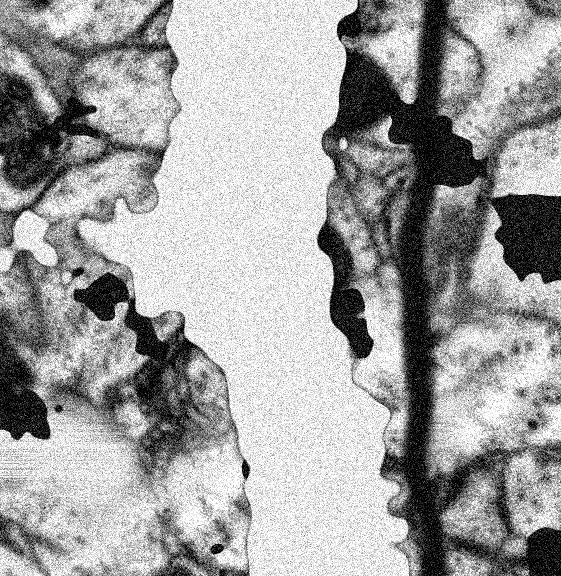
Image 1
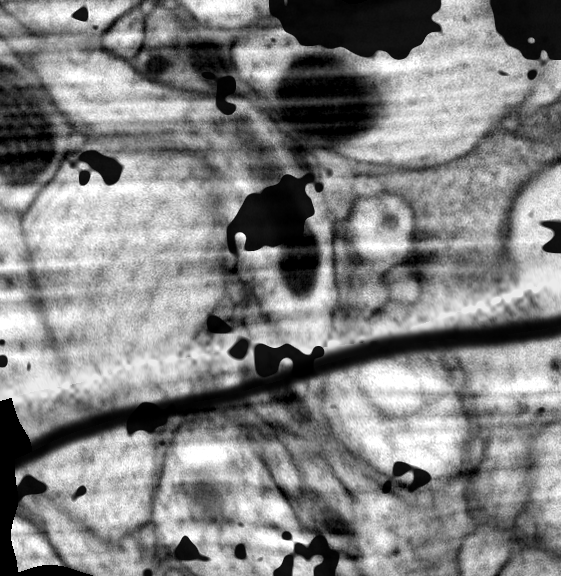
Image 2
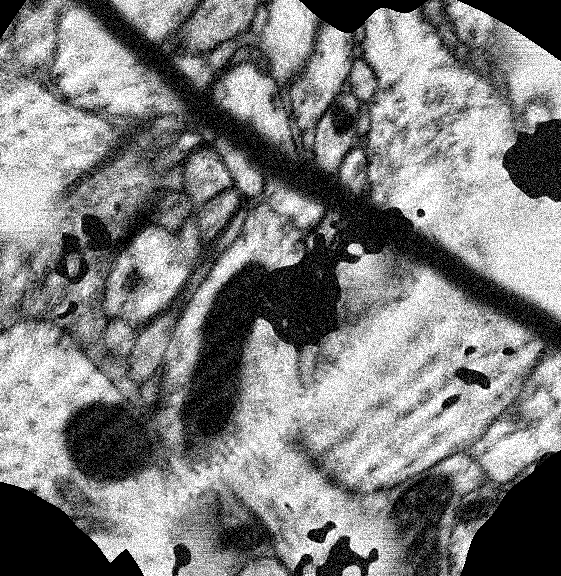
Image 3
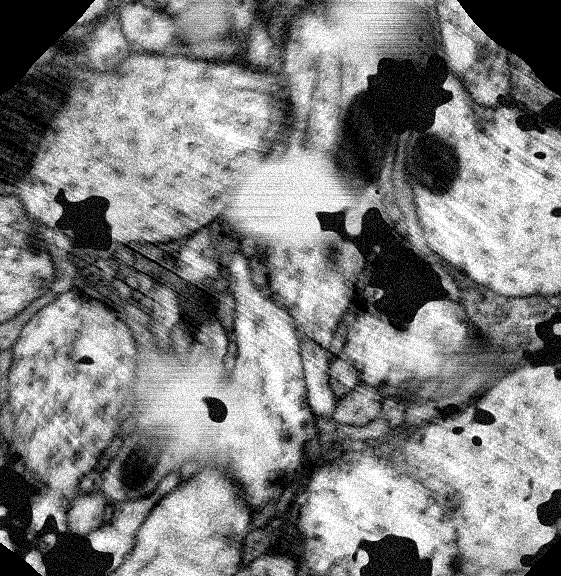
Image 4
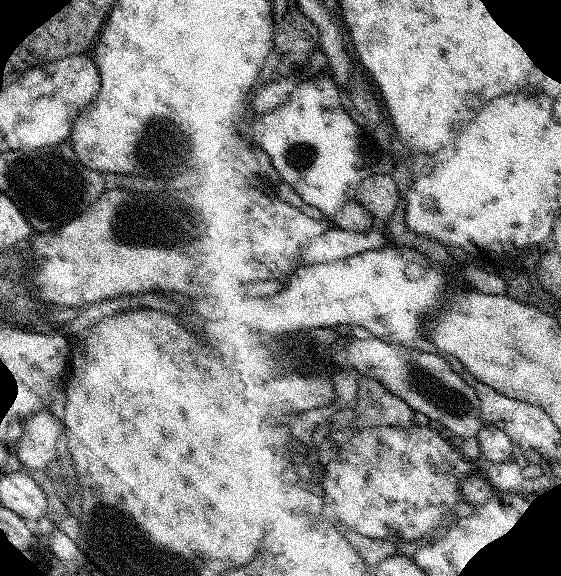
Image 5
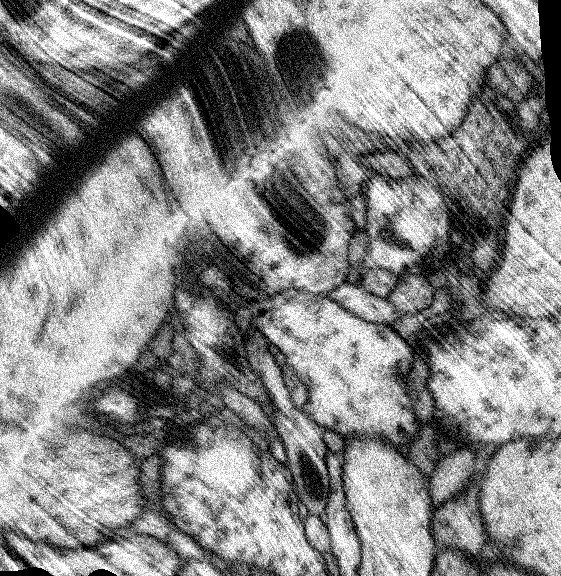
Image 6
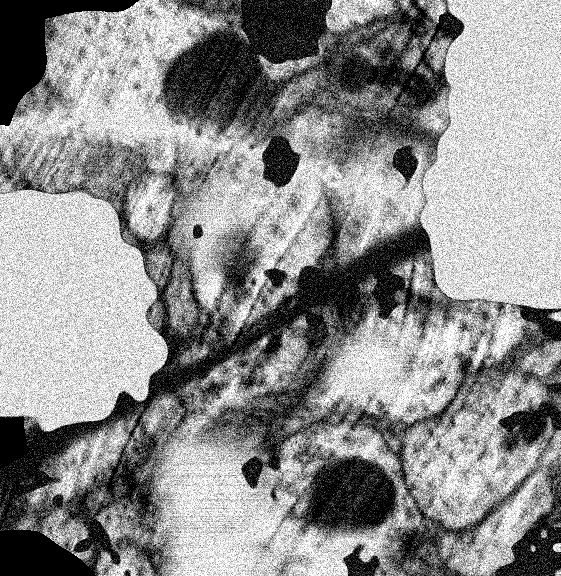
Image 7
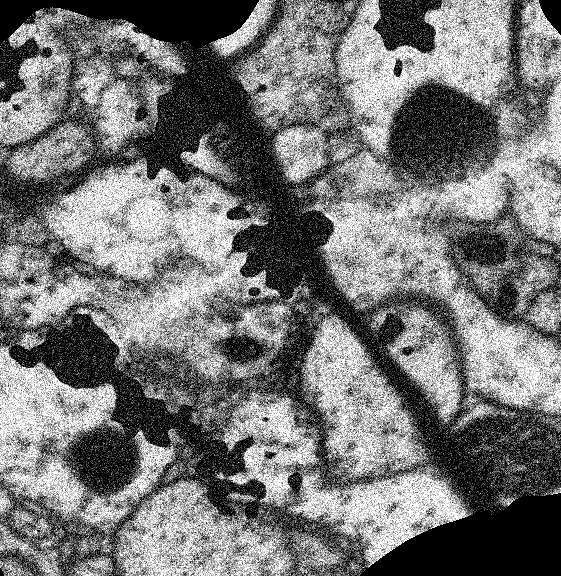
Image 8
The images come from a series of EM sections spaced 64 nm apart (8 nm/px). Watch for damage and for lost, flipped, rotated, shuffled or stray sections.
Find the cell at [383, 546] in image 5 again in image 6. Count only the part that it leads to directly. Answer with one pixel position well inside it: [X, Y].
[152, 526]

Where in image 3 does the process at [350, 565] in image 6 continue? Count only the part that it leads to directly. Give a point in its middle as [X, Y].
[324, 75]

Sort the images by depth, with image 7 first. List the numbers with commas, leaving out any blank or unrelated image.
7, 8, 2, 3, 1, 6, 4, 5

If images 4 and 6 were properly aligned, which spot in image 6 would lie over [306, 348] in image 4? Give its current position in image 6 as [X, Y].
[326, 291]

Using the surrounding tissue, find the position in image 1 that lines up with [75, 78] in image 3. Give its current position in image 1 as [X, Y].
[550, 348]

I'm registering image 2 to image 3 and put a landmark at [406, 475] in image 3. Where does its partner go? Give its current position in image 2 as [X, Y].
[57, 175]

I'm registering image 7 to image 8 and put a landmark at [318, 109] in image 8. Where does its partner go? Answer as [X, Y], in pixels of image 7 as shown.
[126, 175]

